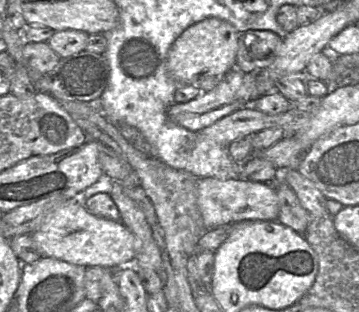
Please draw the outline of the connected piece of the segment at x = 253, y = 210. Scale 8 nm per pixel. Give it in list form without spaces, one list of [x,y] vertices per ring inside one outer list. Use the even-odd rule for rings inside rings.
[[[199,178],[197,192],[198,206],[207,230],[242,221],[277,221],[279,215],[278,197],[272,183]]]

